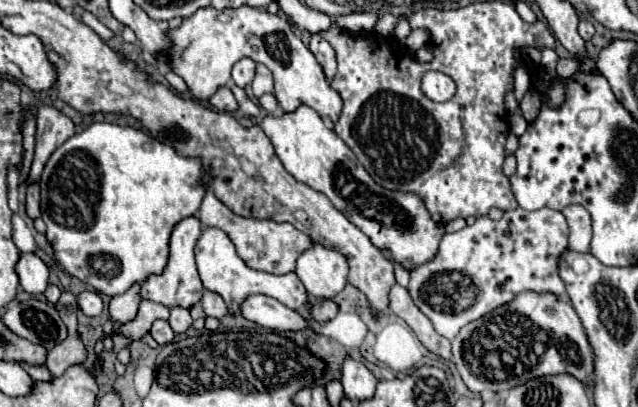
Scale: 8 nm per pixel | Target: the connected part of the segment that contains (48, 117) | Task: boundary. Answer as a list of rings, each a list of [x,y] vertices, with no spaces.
[[[40,105],[38,107],[38,131],[36,131],[36,151],[34,151],[34,161],[30,169],[30,179],[28,183],[40,179],[42,169],[48,161],[48,157],[68,139],[76,133],[74,123],[70,117],[60,113],[56,107],[50,105]]]

